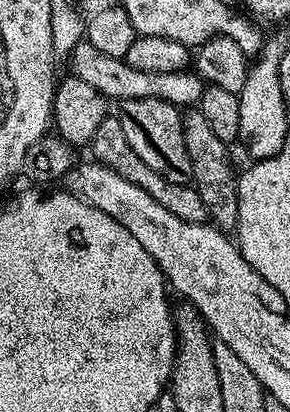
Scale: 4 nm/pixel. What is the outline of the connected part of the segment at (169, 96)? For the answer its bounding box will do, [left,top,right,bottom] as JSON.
[68,39,204,107]

